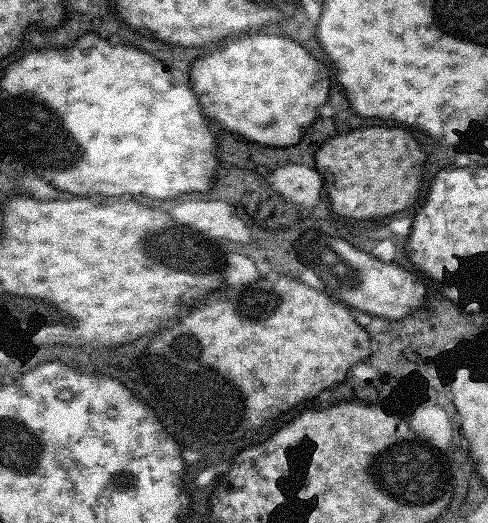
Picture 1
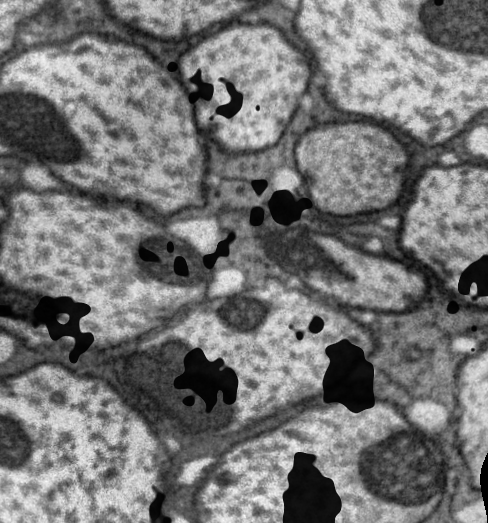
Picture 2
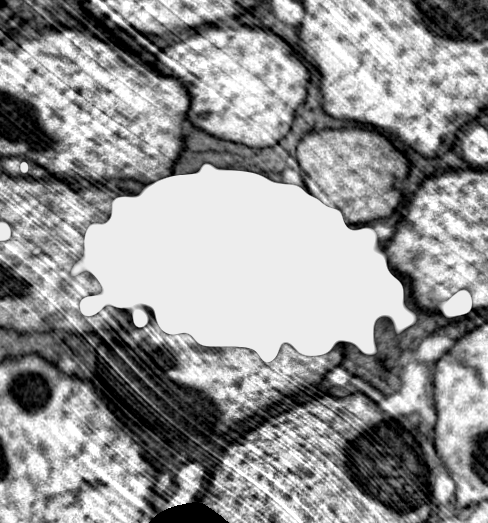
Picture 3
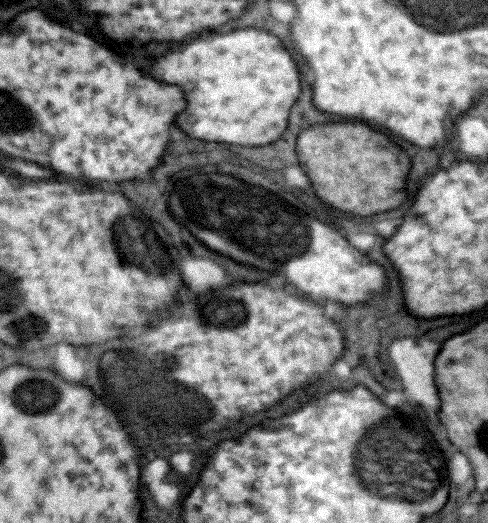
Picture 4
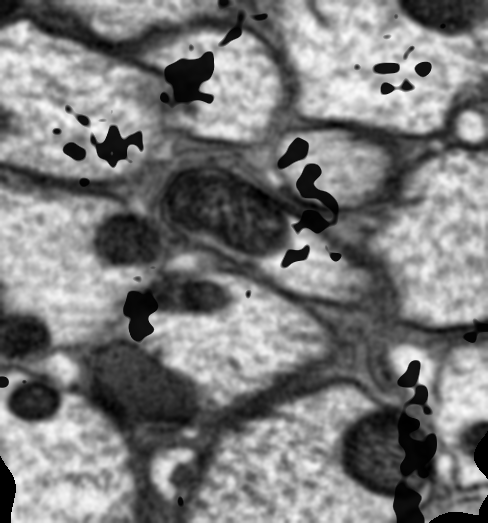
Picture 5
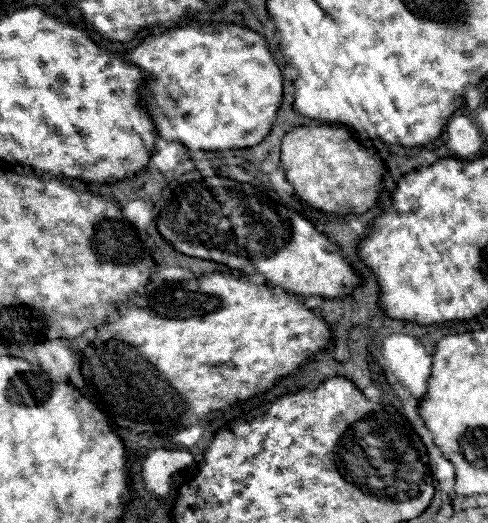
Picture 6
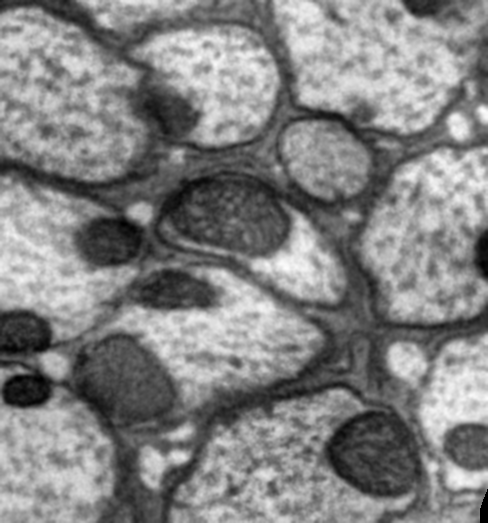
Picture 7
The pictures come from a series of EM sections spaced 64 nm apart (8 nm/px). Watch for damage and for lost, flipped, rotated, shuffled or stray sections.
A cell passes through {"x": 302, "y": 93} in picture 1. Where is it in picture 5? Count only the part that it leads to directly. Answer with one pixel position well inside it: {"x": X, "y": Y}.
{"x": 229, "y": 85}

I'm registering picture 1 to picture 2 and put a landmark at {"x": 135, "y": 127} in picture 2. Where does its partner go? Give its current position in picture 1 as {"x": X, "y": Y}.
{"x": 130, "y": 122}

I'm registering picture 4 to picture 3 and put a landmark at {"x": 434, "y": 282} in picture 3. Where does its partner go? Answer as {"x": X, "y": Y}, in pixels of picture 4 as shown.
{"x": 434, "y": 283}

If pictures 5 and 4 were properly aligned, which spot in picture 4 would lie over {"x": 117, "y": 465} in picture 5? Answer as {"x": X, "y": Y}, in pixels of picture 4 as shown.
{"x": 111, "y": 463}

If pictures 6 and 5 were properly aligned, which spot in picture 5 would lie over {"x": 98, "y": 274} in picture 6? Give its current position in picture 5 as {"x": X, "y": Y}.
{"x": 98, "y": 275}

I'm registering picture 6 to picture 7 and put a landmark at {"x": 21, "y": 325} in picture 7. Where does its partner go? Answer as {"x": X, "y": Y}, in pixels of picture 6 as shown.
{"x": 20, "y": 315}

